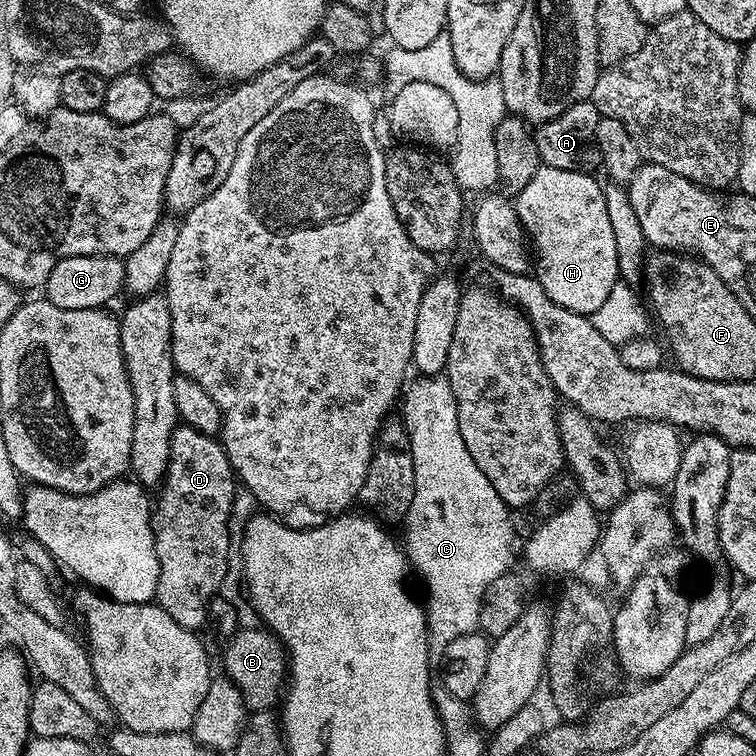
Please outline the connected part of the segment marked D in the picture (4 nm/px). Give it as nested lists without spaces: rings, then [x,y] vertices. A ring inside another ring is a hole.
[[[181,423],[174,430],[170,442],[168,473],[159,485],[160,497],[155,497],[152,513],[152,533],[156,539],[156,553],[160,569],[155,603],[160,605],[178,626],[200,630],[208,618],[208,604],[223,589],[230,571],[228,565],[228,523],[234,520],[232,503],[236,501],[238,481],[232,463],[224,452],[224,445],[217,437],[207,436]]]

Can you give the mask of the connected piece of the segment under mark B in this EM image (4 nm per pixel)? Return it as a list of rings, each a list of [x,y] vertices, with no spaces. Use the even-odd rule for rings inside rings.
[[[241,627],[231,640],[227,641],[224,652],[224,668],[227,679],[231,680],[240,689],[244,698],[245,709],[252,712],[266,712],[273,706],[272,703],[279,701],[282,696],[282,689],[286,684],[286,673],[288,671],[288,654],[283,644],[263,627],[245,628]]]

